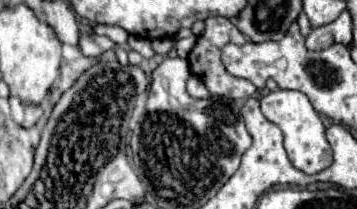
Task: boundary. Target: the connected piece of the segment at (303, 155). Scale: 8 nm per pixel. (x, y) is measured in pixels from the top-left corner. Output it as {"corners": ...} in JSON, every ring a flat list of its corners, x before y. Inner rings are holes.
{"corners":[[295,90,269,92,265,98,261,98,261,112,265,114,267,120,275,122,283,130,287,156,297,170,305,174,317,174,331,166,333,152,325,138,325,126,321,122,321,116,317,114,317,110,311,106,309,98,303,92,295,92]]}

